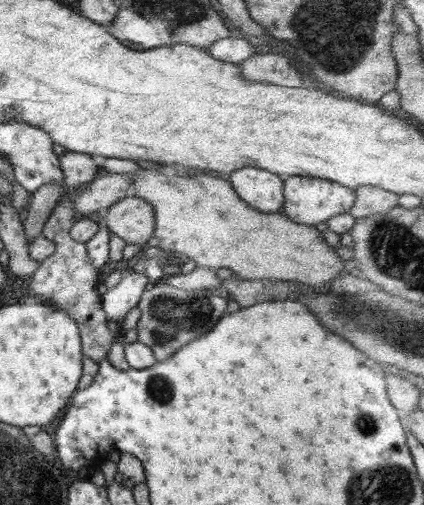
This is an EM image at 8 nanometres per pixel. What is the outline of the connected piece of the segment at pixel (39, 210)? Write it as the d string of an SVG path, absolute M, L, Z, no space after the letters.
M52 182L40 186L36 192L31 194L28 216L23 222L28 245L37 236L41 235L44 223L61 198L60 186L52 184Z

